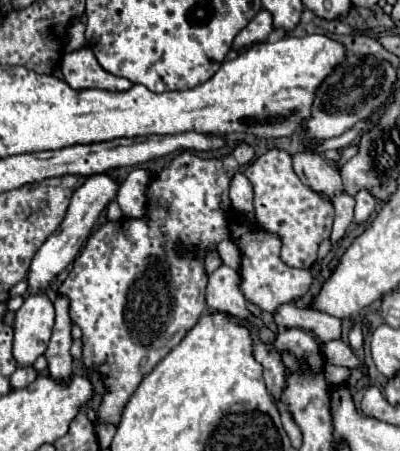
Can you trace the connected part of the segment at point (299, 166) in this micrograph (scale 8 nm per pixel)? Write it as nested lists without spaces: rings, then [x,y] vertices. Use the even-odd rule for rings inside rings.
[[[298,152],[292,154],[292,166],[296,176],[306,186],[310,186],[320,194],[328,194],[330,200],[334,200],[342,192],[340,174],[334,168],[330,168],[322,156],[310,152]]]

